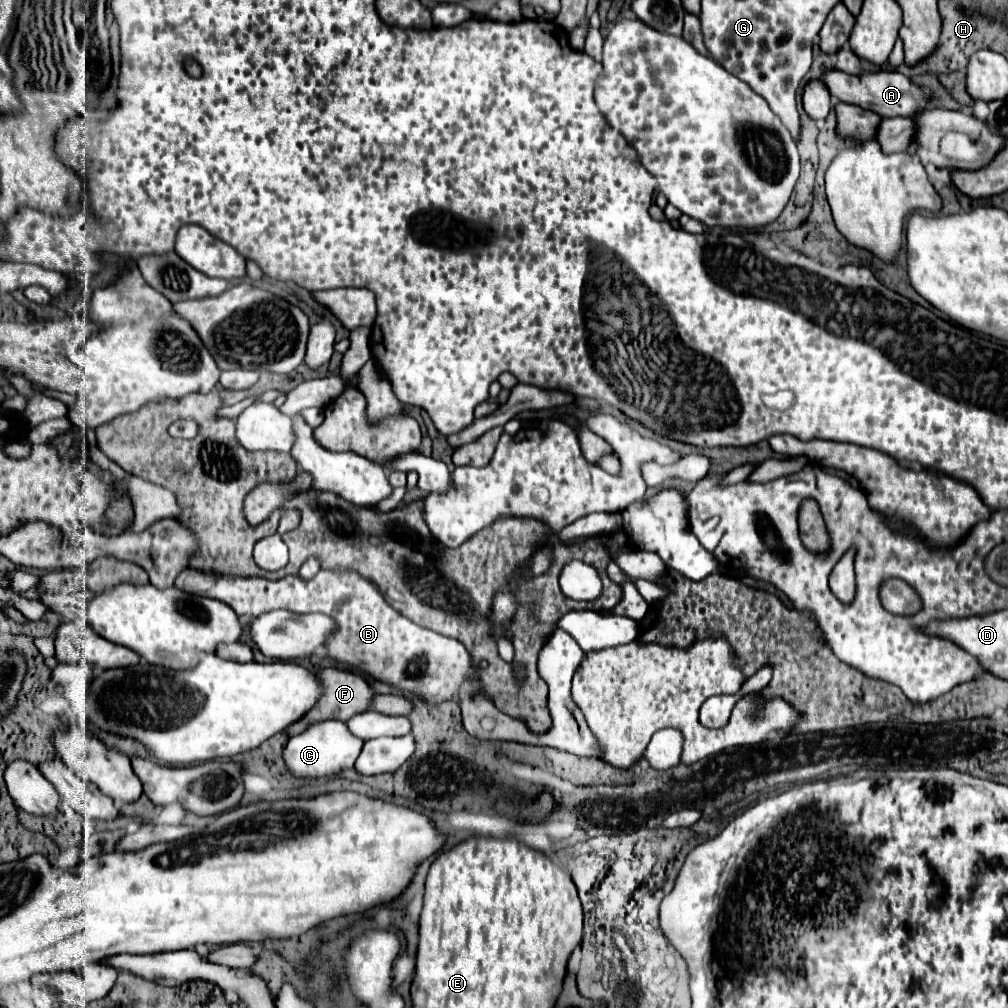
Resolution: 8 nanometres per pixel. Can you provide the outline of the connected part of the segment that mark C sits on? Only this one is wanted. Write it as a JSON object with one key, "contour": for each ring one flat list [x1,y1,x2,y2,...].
{"contour":[[322,721,322,723,314,723,304,733,288,739,288,745,284,747,284,763,288,771,300,779,330,777,344,769,352,769,356,757,362,751,362,745,364,741,354,739,354,735,348,731,348,727,342,721]]}

